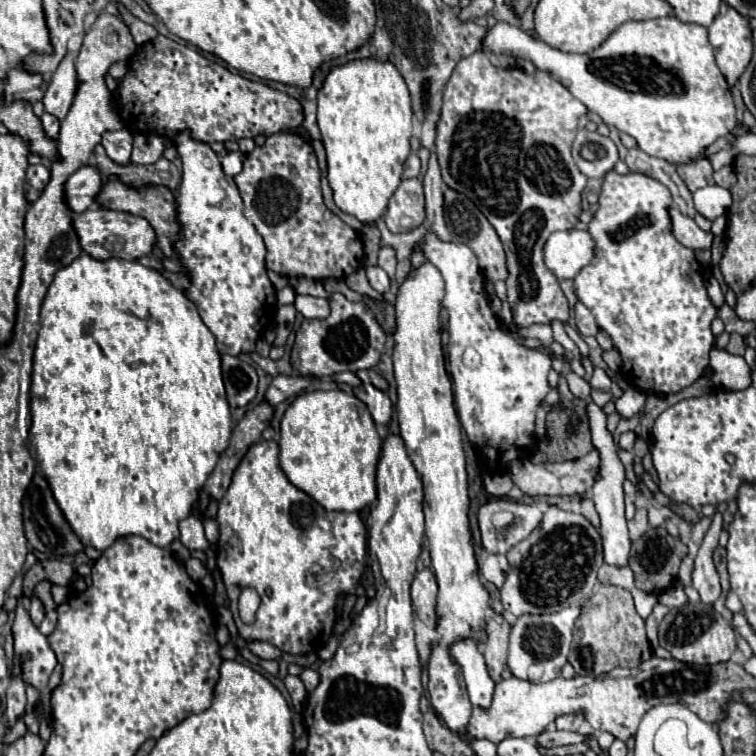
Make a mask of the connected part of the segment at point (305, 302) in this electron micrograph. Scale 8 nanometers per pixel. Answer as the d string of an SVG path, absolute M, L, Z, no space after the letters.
M295 295L293 305L305 319L323 319L329 315L329 303L327 303L327 299L321 299L321 297Z

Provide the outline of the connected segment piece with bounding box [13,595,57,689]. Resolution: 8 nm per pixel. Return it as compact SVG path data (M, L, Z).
M19 595L15 621L13 621L13 637L15 637L15 653L23 655L23 679L33 687L41 689L43 683L49 683L49 675L57 665L55 653L51 651L47 637L39 633L39 629L29 619L29 595Z

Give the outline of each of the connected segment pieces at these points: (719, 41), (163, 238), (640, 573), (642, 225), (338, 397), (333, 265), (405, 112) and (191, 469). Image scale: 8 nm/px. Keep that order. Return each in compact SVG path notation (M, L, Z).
M727 7L725 13L719 13L713 19L713 23L707 27L707 31L709 31L709 43L713 45L713 51L715 51L715 61L721 69L721 73L725 75L727 83L733 87L737 83L737 79L741 77L741 73L745 71L745 67L749 65L751 55L753 55L753 39L751 39L751 29L749 29L747 17L737 13L737 9Z
M109 177L105 179L99 195L95 197L95 201L105 207L105 209L113 209L113 211L125 211L137 217L143 217L149 221L149 225L155 229L155 237L157 237L157 245L159 249L165 253L165 257L173 257L175 249L173 243L179 237L179 225L175 221L175 195L163 187L163 185L145 185L141 189L131 189L125 183L121 183L117 177Z
M653 527L639 541L633 543L629 567L635 573L635 587L657 595L657 593L669 589L677 581L679 563L687 555L687 545L679 537L671 537L667 533L665 535L657 535L657 533L653 535L653 531L665 531L665 527Z
M609 171L603 179L599 209L589 223L589 233L597 241L595 257L573 281L577 299L589 307L597 325L611 335L613 345L619 349L623 357L623 377L645 393L657 391L665 395L679 393L683 387L693 385L709 365L709 349L715 341L711 321L719 313L707 297L701 265L695 259L693 249L685 249L671 233L667 213L671 203L669 189L659 181L641 173L617 175L615 171Z
M339 389L301 393L281 419L279 449L281 469L287 479L327 511L360 512L375 501L375 467L381 437L367 405L353 393Z
M275 133L267 137L265 145L255 147L249 155L245 155L243 169L235 177L235 183L245 203L245 217L255 225L255 229L265 239L267 269L285 277L309 277L309 279L327 279L327 277L347 279L353 271L359 269L363 259L361 235L347 223L343 223L323 203L317 157L307 137L289 133Z
M375 57L353 59L333 67L325 77L323 87L317 91L317 123L327 151L327 179L333 189L335 205L363 223L375 223L383 217L389 197L401 183L403 163L411 153L411 97L401 73L393 63L377 61Z
M81 253L71 265L55 273L53 283L41 305L41 331L35 343L33 373L31 373L31 429L27 448L51 485L59 509L65 513L73 533L81 537L85 547L95 547L105 551L117 537L141 535L157 547L169 547L171 541L179 539L179 521L191 515L193 503L199 497L199 489L205 485L209 473L213 471L219 455L227 449L233 428L230 407L225 397L225 387L221 379L221 355L215 345L215 337L209 327L201 321L197 307L177 291L161 273L139 261L109 259L97 261L87 253Z

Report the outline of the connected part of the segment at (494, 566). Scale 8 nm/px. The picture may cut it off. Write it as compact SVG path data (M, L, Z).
M487 555L487 559L481 565L481 575L491 581L497 589L505 583L505 571L509 569L509 563L503 555Z

